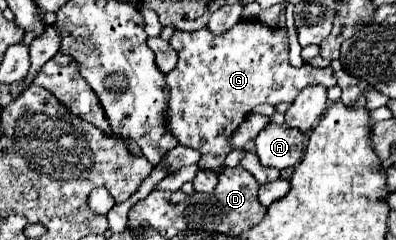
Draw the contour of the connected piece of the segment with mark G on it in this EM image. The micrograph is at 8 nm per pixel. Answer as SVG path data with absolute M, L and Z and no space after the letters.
M240 20L228 32L212 34L208 28L196 32L176 30L170 38L170 46L178 52L178 64L172 72L166 74L166 84L170 88L166 126L176 136L178 144L186 144L200 152L198 166L202 170L220 172L224 158L232 152L230 140L240 122L258 106L258 104L280 104L292 102L298 92L310 84L322 84L326 88L336 86L332 68L314 68L304 62L300 68L294 68L288 60L288 28L270 28L260 20Z

